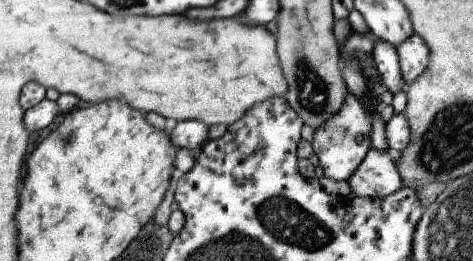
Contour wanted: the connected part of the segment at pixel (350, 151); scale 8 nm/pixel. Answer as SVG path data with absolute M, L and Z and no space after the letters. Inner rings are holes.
M347 92L342 108L319 129L315 130L313 140L310 143L312 153L317 156L326 178L335 181L347 181L354 174L357 166L370 150L368 138L370 125L368 111L357 98Z

